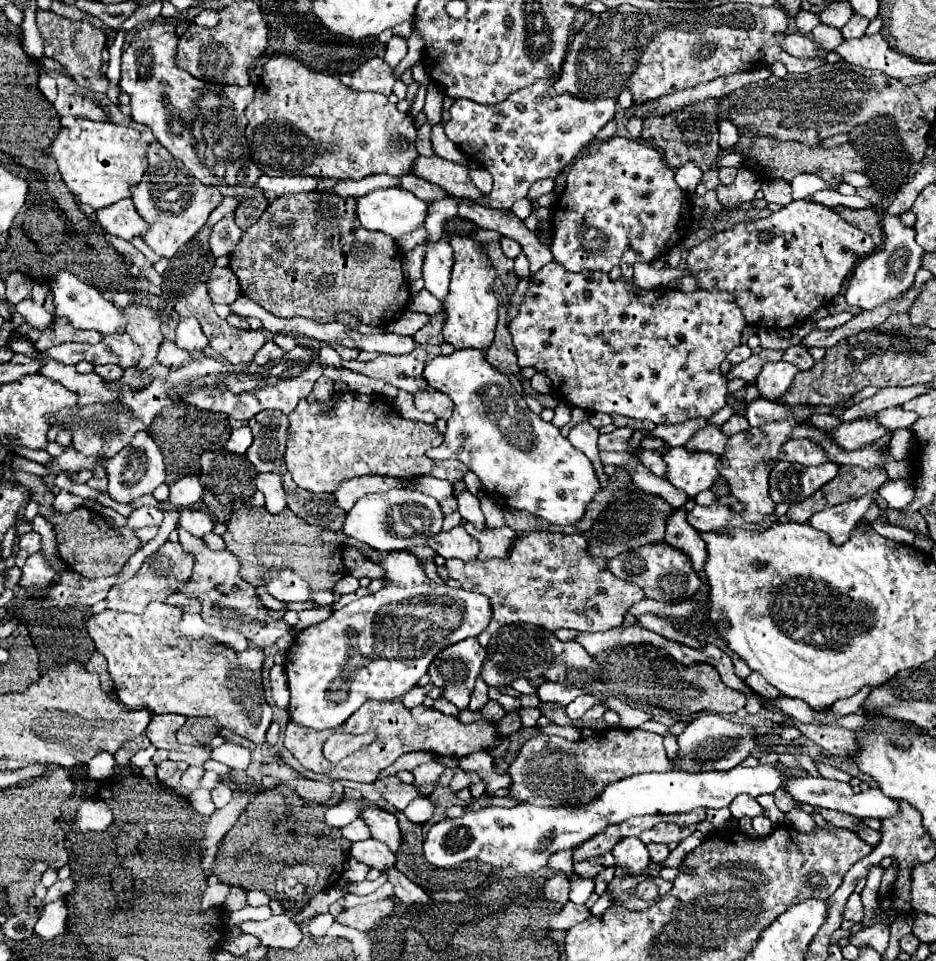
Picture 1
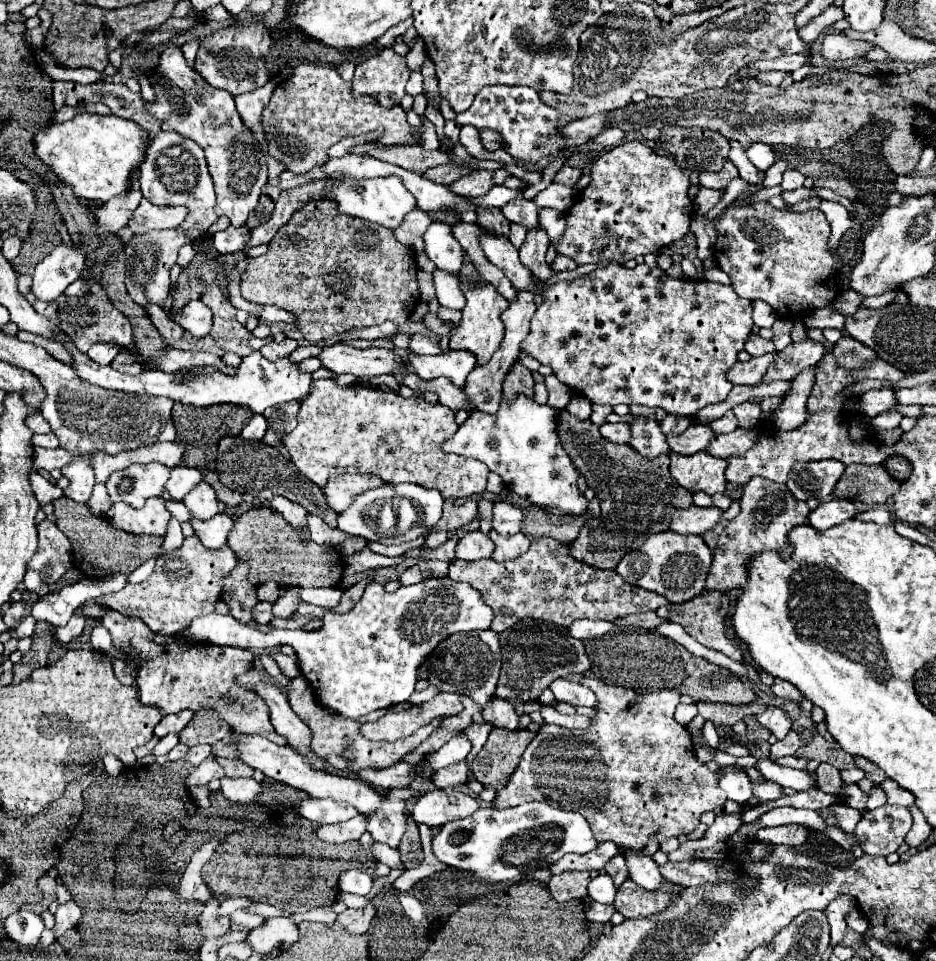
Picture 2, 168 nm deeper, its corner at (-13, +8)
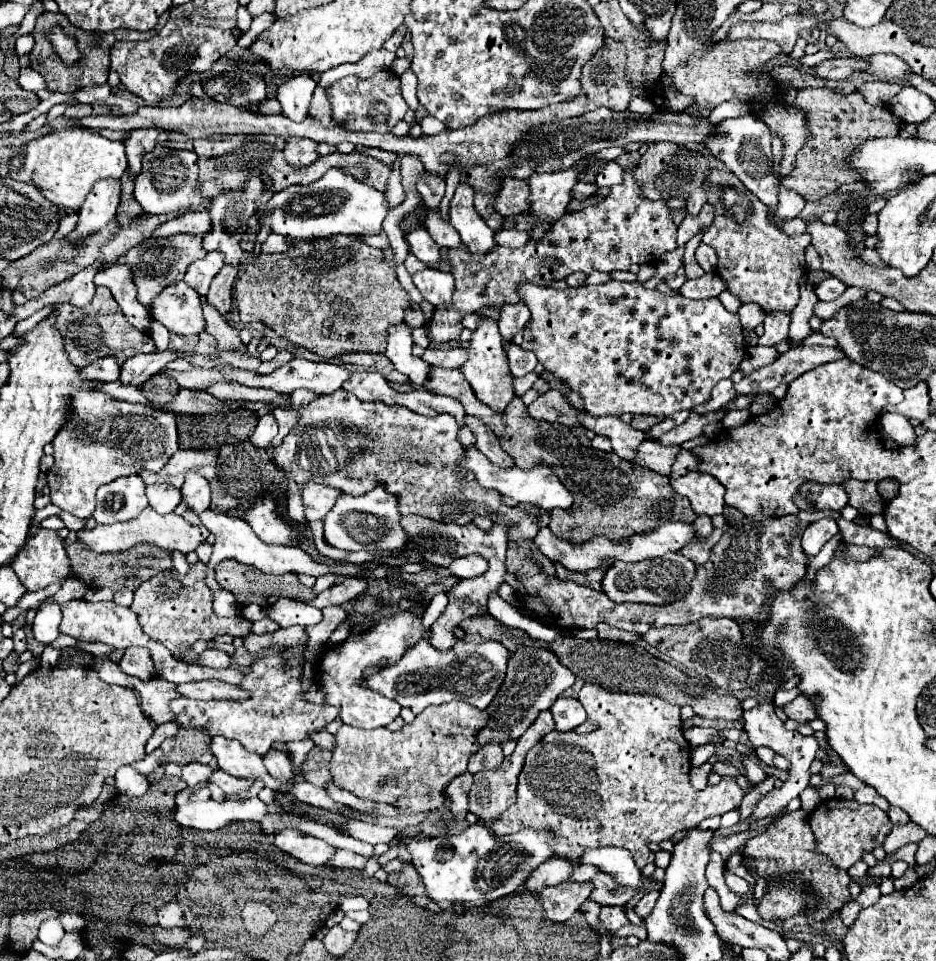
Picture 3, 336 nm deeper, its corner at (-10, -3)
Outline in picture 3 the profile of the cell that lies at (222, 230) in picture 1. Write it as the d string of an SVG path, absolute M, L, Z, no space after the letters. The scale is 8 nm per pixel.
M219 251L207 253L203 259L191 263L191 267L187 269L183 281L191 289L195 289L201 297L205 297L207 291L209 291L209 285L211 285L213 277L221 271L221 267L223 267L223 257L219 255Z

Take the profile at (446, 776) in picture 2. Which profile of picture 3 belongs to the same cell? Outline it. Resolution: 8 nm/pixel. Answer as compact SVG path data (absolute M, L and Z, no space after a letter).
M497 743L481 745L481 749L475 755L471 755L471 763L469 763L467 771L477 773L477 771L485 771L485 769L497 769L497 767L501 767L503 759L505 759L503 751Z

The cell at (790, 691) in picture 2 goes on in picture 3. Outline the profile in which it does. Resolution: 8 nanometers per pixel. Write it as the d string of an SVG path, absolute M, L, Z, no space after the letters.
M803 695L797 697L795 701L791 701L789 705L785 705L783 711L787 713L789 719L799 721L799 723L809 723L809 721L817 719L817 711L815 711L815 707L813 707L813 705L809 703L809 699L803 697Z

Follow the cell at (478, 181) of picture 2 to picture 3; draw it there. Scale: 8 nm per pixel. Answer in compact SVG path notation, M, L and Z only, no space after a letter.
M509 179L505 181L503 189L499 189L499 195L495 199L495 209L503 215L519 215L529 211L529 183L523 179Z

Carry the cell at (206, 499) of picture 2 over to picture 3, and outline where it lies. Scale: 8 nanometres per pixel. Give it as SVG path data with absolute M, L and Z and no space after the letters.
M187 471L185 483L181 487L181 495L195 513L209 509L209 501L211 501L209 481L205 477L201 477L197 471Z

